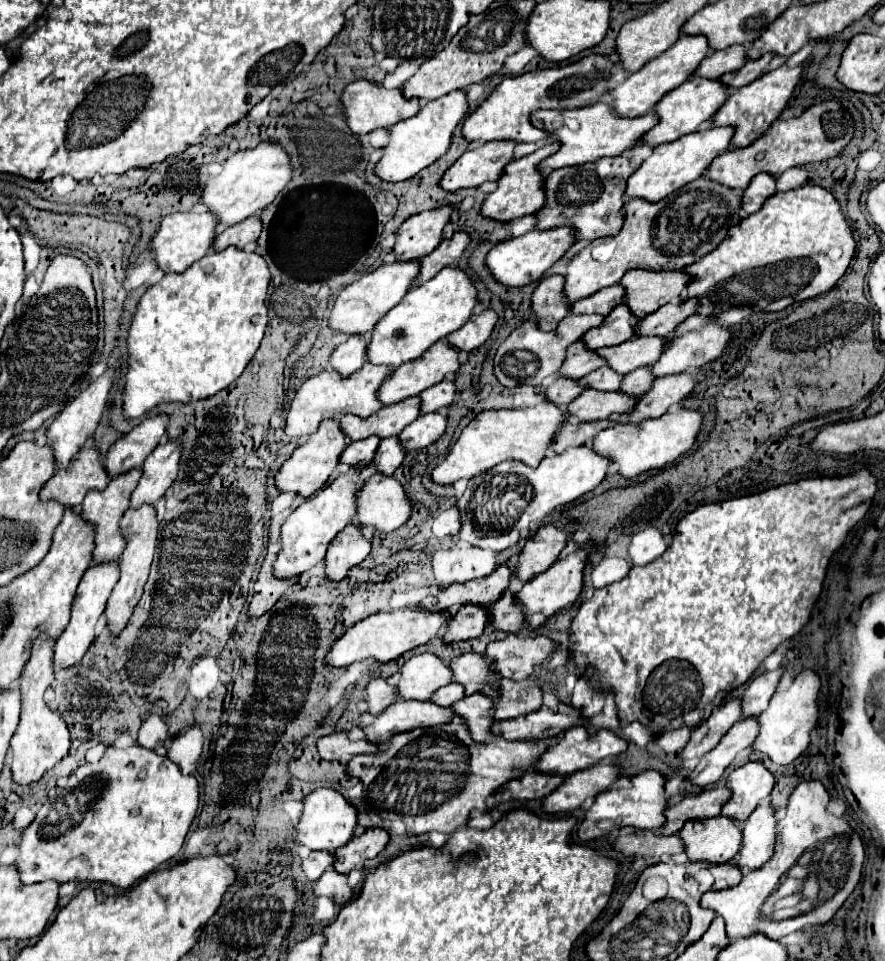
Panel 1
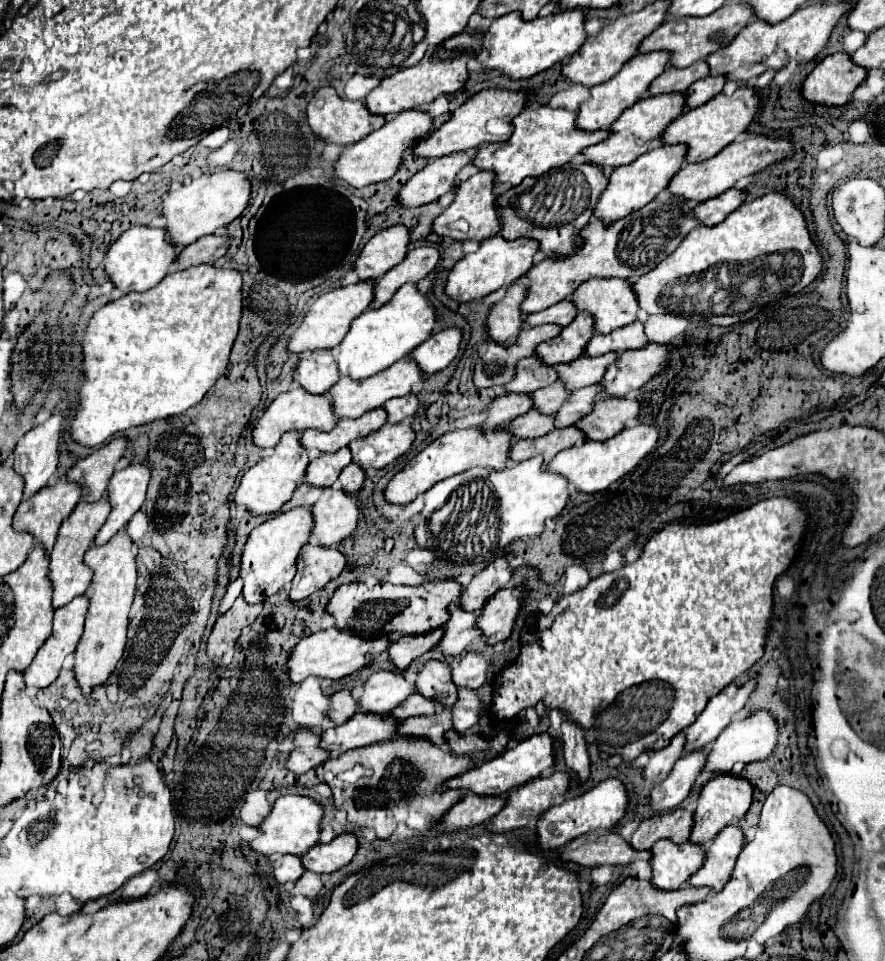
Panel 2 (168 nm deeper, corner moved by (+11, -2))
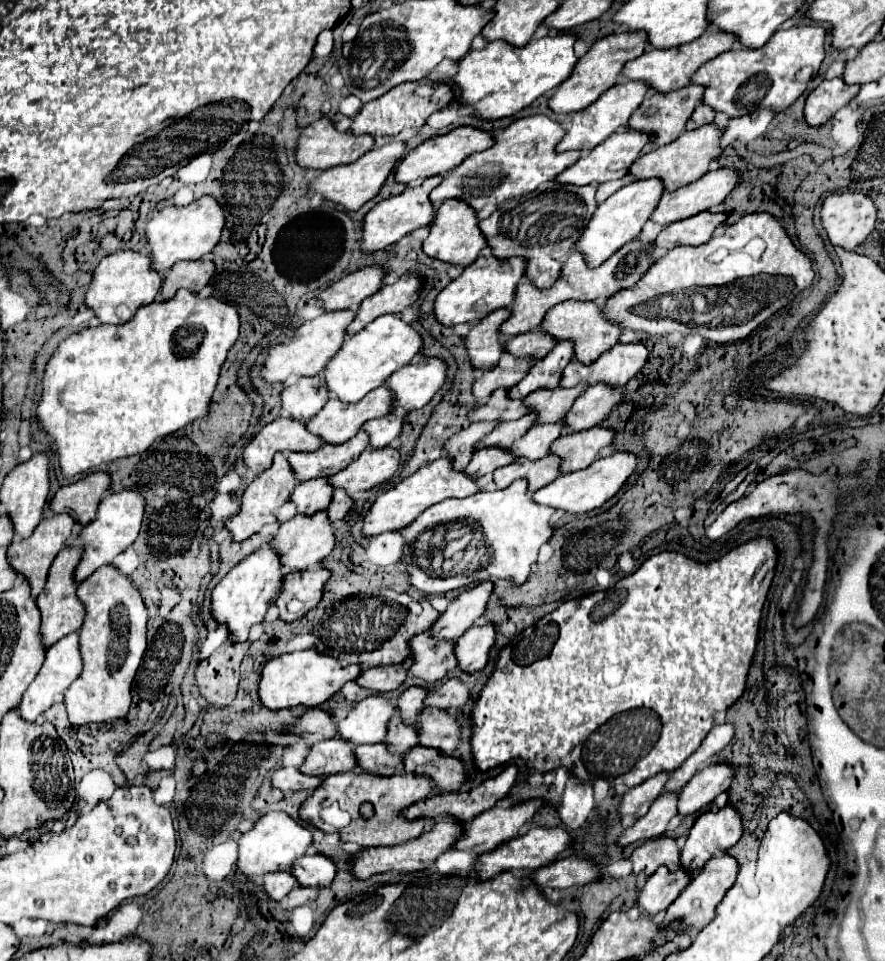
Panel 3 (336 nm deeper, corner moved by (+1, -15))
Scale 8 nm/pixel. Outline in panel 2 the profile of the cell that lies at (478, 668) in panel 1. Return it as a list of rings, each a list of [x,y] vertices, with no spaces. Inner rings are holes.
[[[428,660],[416,676],[416,688],[426,698],[434,698],[442,706],[456,702],[458,686],[452,682],[452,670],[442,660]]]

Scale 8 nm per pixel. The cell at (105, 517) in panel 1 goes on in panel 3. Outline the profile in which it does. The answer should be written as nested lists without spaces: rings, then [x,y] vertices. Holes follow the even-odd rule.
[[[64,547],[56,555],[56,559],[54,559],[50,571],[48,571],[44,591],[36,597],[36,605],[38,605],[40,615],[42,615],[40,639],[42,639],[42,645],[46,649],[52,647],[54,643],[58,643],[62,637],[78,631],[82,621],[84,621],[84,607],[76,597],[76,583],[74,583],[74,567],[76,567],[76,563],[78,563],[78,549]]]

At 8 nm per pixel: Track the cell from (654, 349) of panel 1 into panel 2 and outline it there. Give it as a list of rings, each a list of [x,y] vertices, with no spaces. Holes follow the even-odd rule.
[[[608,352],[608,354],[600,354],[600,356],[584,356],[578,358],[574,362],[564,362],[564,364],[556,364],[556,372],[560,374],[560,380],[566,382],[566,386],[570,390],[578,390],[582,386],[590,386],[590,384],[598,384],[600,378],[604,378],[606,368],[610,364],[614,364],[618,360],[616,352]]]

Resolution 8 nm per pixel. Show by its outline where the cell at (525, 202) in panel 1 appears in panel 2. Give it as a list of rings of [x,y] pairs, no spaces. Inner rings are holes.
[[[484,170],[484,172],[478,172],[476,176],[468,178],[466,182],[462,182],[458,186],[458,190],[456,190],[456,200],[452,202],[452,206],[444,214],[440,214],[440,218],[436,218],[434,230],[438,234],[442,234],[442,236],[450,236],[450,238],[456,238],[456,240],[482,240],[482,238],[490,238],[490,236],[498,234],[502,218],[500,218],[500,210],[496,206],[498,196],[494,192],[494,188],[496,188],[496,180],[494,178],[496,178],[494,172],[486,172]],[[462,218],[466,218],[466,222],[470,224],[468,232],[450,228],[450,224],[454,224],[454,222],[458,222]]]

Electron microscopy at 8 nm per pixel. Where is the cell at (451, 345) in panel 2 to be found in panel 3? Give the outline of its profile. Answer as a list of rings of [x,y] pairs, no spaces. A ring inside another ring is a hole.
[[[420,359],[420,363],[416,363],[416,365],[406,365],[406,367],[394,371],[390,375],[390,379],[386,379],[386,383],[384,383],[392,393],[390,411],[396,411],[396,409],[414,411],[414,409],[424,407],[434,397],[434,393],[444,385],[444,381],[446,381],[446,365],[440,359]]]

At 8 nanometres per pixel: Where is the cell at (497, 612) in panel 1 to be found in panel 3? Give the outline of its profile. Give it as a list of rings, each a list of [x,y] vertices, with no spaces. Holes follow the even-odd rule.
[[[420,633],[410,639],[410,675],[422,679],[424,683],[434,683],[444,679],[448,671],[454,669],[454,641],[438,643],[438,639],[430,639],[430,635]]]

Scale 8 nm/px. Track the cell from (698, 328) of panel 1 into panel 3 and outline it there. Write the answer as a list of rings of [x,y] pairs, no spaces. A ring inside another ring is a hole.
[[[606,385],[588,387],[560,419],[564,425],[562,435],[584,431],[598,425],[614,409],[614,405],[620,405],[622,401],[624,401],[622,389],[614,391],[612,387]]]

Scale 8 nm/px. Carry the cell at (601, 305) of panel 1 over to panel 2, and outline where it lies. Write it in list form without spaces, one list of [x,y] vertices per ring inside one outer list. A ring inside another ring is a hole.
[[[566,298],[554,306],[550,306],[548,310],[542,310],[542,312],[536,312],[536,314],[528,314],[526,316],[526,324],[528,326],[540,326],[540,324],[560,324],[560,326],[568,326],[576,316],[578,316],[578,308],[576,304]]]

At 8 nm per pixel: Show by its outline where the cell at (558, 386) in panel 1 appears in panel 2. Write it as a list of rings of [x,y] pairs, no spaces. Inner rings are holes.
[[[508,394],[502,398],[496,398],[492,406],[488,408],[490,416],[482,424],[484,430],[492,430],[492,426],[508,424],[518,416],[524,416],[528,410],[532,410],[532,398],[528,394]]]

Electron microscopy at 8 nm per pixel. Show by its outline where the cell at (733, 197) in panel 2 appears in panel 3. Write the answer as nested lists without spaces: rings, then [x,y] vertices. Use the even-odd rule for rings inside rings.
[[[700,213],[664,227],[654,239],[654,247],[672,249],[676,245],[702,245],[706,243],[714,229],[726,221],[724,213]]]

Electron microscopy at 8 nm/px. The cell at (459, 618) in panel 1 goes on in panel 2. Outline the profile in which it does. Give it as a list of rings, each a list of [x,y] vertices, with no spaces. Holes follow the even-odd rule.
[[[428,630],[424,634],[412,634],[412,636],[400,636],[398,640],[394,640],[388,648],[390,652],[390,660],[394,662],[394,666],[398,670],[404,670],[412,660],[420,658],[422,654],[426,654],[428,650],[436,648],[440,638],[444,636],[444,630]]]

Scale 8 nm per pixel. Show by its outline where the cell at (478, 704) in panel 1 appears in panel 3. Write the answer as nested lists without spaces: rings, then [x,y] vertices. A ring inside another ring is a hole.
[[[384,743],[354,747],[354,757],[364,773],[372,773],[372,775],[402,773],[402,755],[386,751]]]

